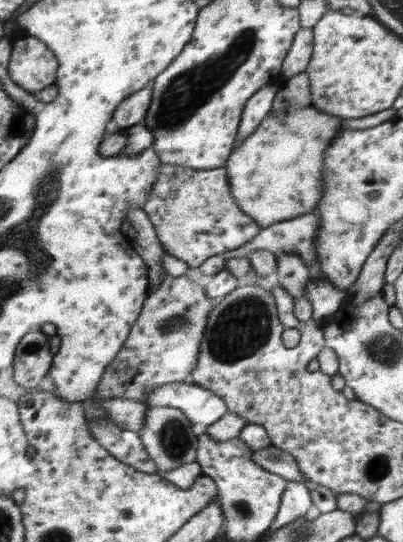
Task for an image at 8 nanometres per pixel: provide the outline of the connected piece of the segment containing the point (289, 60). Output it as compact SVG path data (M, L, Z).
M299 29L292 42L292 47L287 51L281 65L280 74L285 79L291 79L300 72L306 70L312 57L313 31L311 29Z

